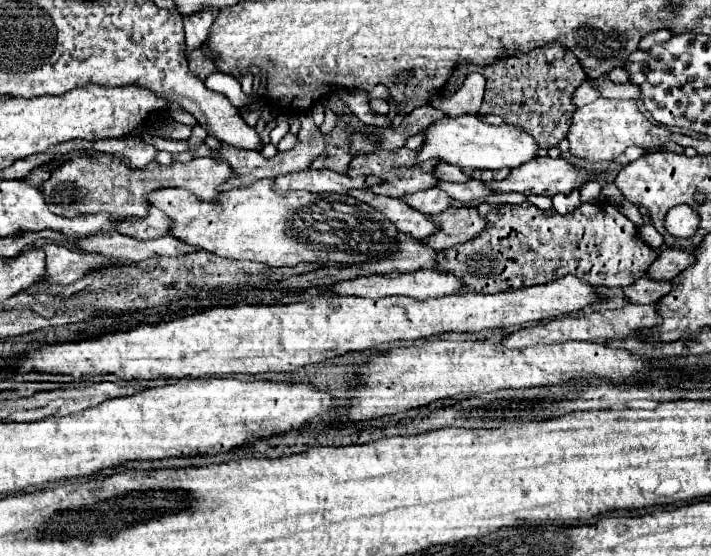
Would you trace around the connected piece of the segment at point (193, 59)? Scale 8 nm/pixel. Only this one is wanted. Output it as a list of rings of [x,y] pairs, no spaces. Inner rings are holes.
[[[203,46],[193,56],[189,56],[189,68],[201,80],[205,80],[207,74],[215,72],[215,66],[211,66],[211,58],[207,58],[207,50],[203,50]]]

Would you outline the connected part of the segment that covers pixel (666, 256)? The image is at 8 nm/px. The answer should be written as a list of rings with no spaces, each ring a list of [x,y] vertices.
[[[665,248],[659,254],[659,258],[649,266],[647,276],[653,280],[673,280],[691,264],[695,264],[695,256],[691,252],[677,250],[677,248]]]

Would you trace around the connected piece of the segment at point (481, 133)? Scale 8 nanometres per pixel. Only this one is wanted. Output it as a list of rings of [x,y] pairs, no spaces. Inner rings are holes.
[[[463,114],[457,118],[441,118],[433,122],[423,140],[423,148],[417,156],[419,162],[429,160],[429,158],[439,158],[447,164],[455,166],[467,166],[467,168],[477,168],[477,170],[499,170],[499,168],[517,168],[525,162],[537,160],[539,144],[531,134],[521,134],[513,130],[511,126],[487,126],[483,124],[477,116]]]

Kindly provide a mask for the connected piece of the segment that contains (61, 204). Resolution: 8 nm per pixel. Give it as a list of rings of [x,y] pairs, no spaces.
[[[99,154],[99,156],[75,156],[61,168],[51,172],[51,178],[43,184],[43,194],[49,204],[57,204],[59,216],[81,216],[103,212],[109,218],[143,218],[149,212],[149,194],[161,188],[185,188],[203,202],[213,202],[221,196],[219,186],[233,178],[233,170],[227,162],[215,158],[195,158],[187,164],[175,162],[161,166],[157,162],[147,168],[131,168],[123,160]]]

